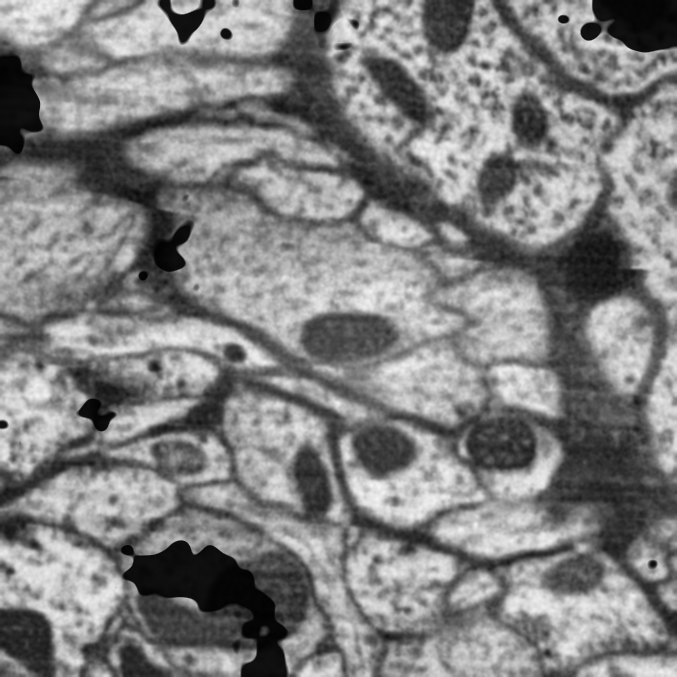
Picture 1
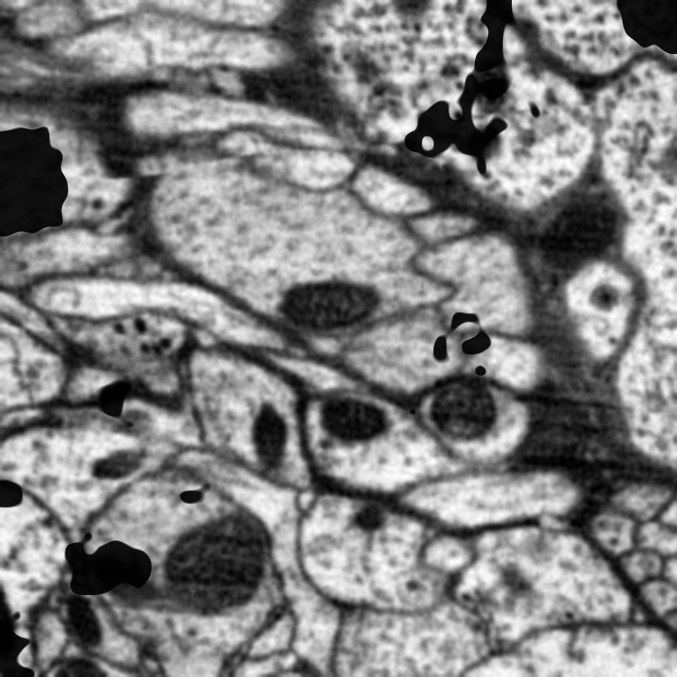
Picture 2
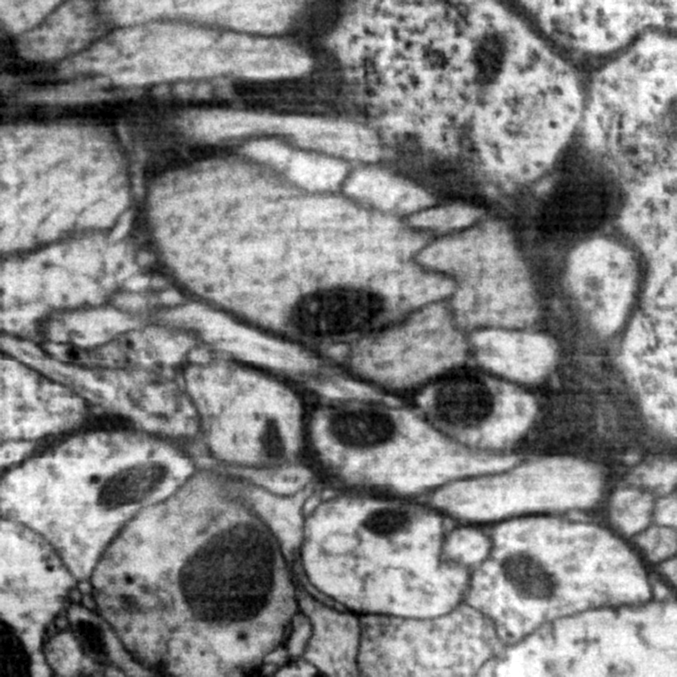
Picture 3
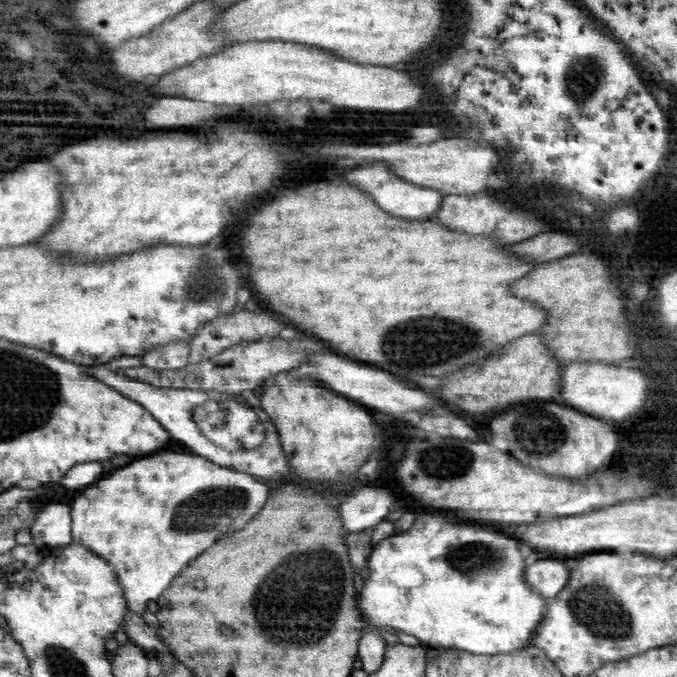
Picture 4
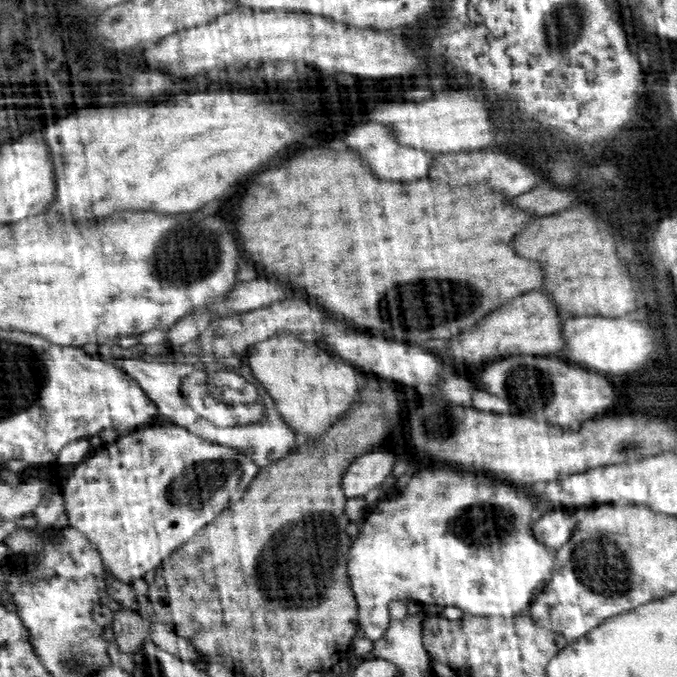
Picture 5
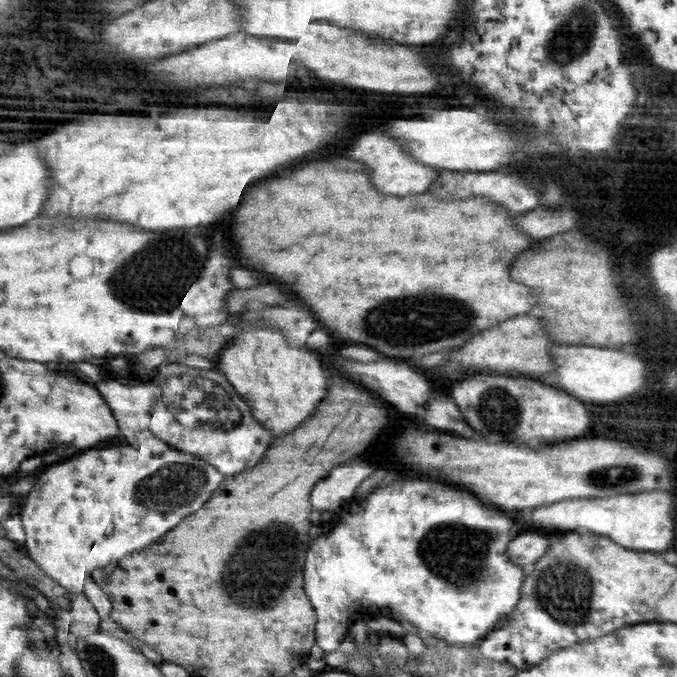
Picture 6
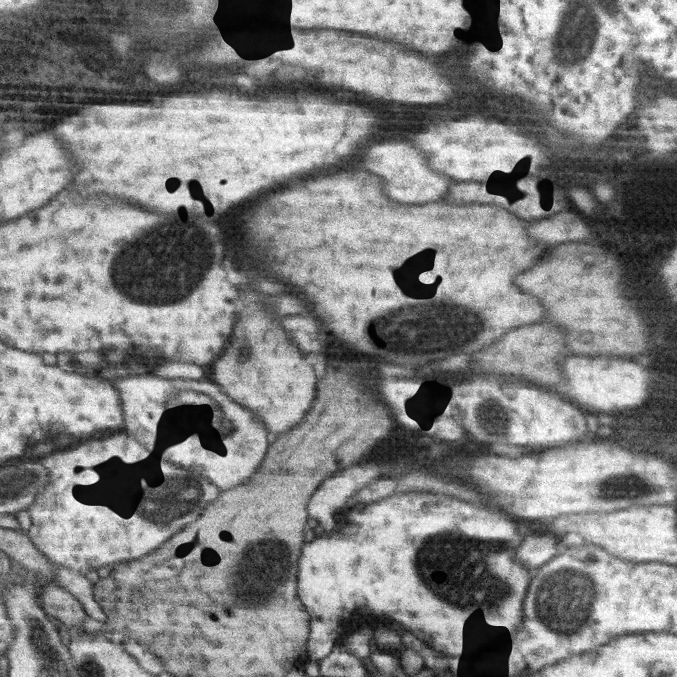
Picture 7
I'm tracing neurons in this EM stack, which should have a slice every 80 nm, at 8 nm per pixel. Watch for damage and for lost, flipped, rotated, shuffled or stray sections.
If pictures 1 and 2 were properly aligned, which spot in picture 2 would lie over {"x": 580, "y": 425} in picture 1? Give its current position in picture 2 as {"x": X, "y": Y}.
{"x": 539, "y": 400}

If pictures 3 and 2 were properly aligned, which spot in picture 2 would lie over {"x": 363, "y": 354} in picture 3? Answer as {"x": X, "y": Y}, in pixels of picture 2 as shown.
{"x": 370, "y": 349}

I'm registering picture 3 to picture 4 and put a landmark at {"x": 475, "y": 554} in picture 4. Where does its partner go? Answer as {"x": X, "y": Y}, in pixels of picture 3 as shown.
{"x": 403, "y": 520}

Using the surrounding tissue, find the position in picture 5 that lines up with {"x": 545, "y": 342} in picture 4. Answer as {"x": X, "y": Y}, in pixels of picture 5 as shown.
{"x": 532, "y": 300}

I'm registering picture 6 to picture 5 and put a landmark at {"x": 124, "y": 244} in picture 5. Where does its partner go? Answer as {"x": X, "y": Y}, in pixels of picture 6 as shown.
{"x": 99, "y": 262}

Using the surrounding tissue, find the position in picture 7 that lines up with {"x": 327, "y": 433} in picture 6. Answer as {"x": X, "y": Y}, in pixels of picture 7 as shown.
{"x": 323, "y": 443}

